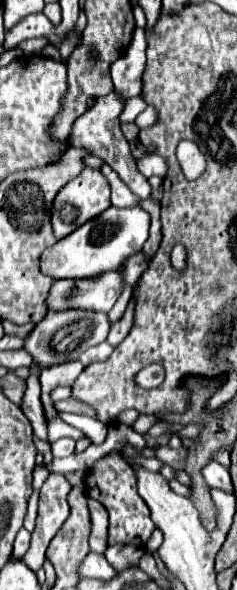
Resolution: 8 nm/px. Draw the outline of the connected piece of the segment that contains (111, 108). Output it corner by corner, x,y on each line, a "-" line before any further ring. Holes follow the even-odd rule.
109,93
109,95
105,95
105,97
99,97
99,99
95,101
95,105
93,105
89,111
85,111
85,113
77,119
77,123
73,123
73,129
71,129
71,133
69,133
69,143
71,143
71,147
81,147
81,149
85,149
87,153
91,153
91,155
103,159
111,169
117,171
117,175
121,177
121,181
123,181
139,199
147,199
151,187
149,187
147,179
137,173
137,169
135,169
135,159
133,159
133,155
131,155
131,147
129,147
127,139
123,137
123,133
121,133
121,129
119,129
119,113
121,113
121,109
123,109
123,101
117,97
117,93
-
107,125
113,127
113,133
107,131

